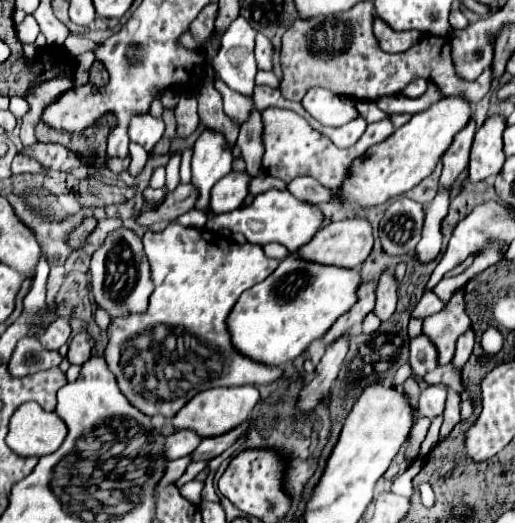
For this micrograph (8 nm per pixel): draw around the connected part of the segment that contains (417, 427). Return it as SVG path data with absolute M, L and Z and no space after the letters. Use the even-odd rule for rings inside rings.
M418 418L418 422L412 426L412 430L410 430L410 448L408 448L408 454L406 454L406 458L410 458L410 462L406 462L406 470L416 460L418 448L420 448L420 444L422 444L426 432L428 432L428 426L430 426L430 420L428 418Z

